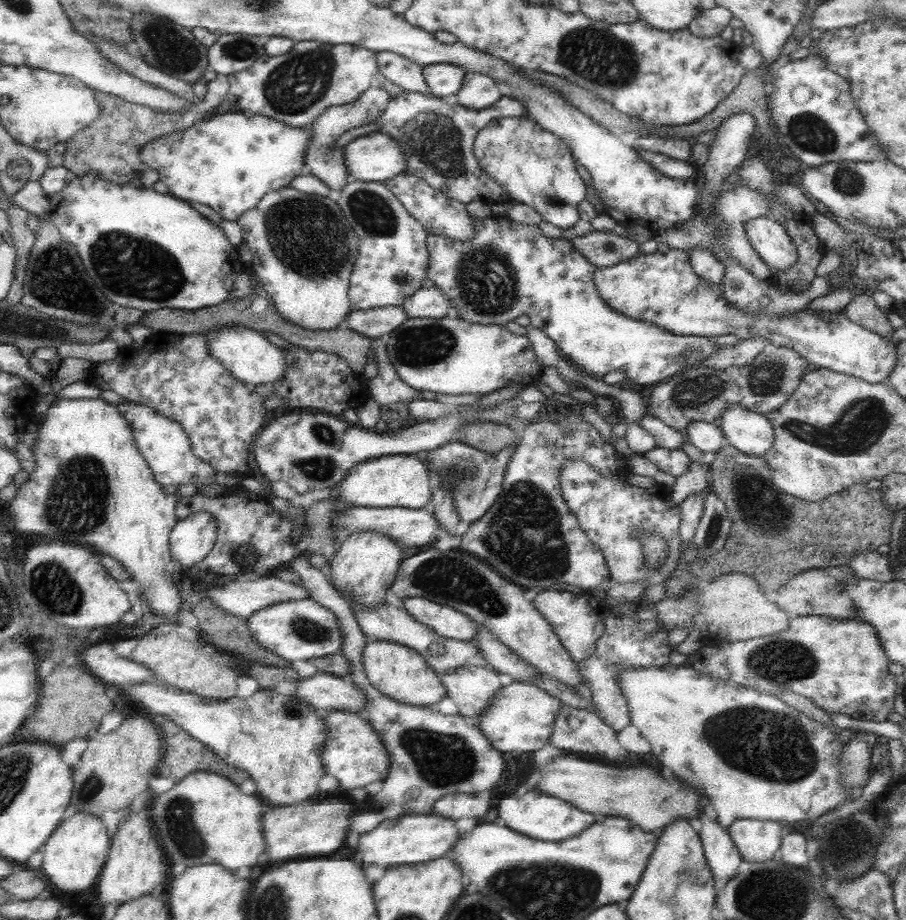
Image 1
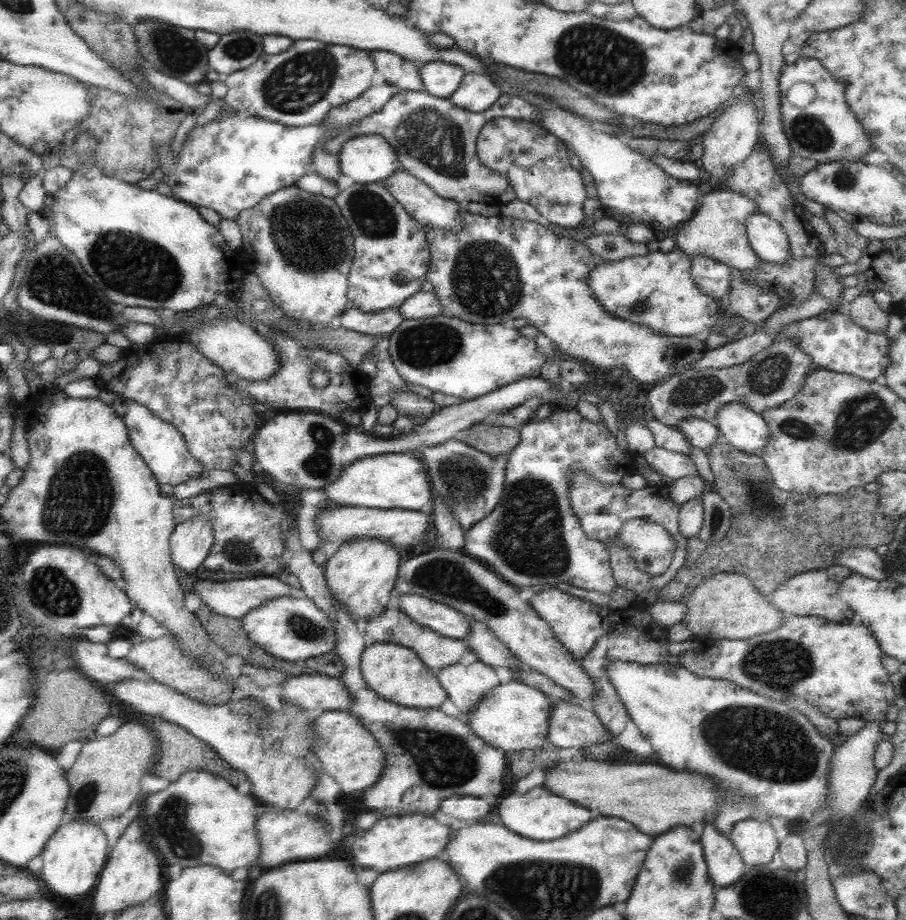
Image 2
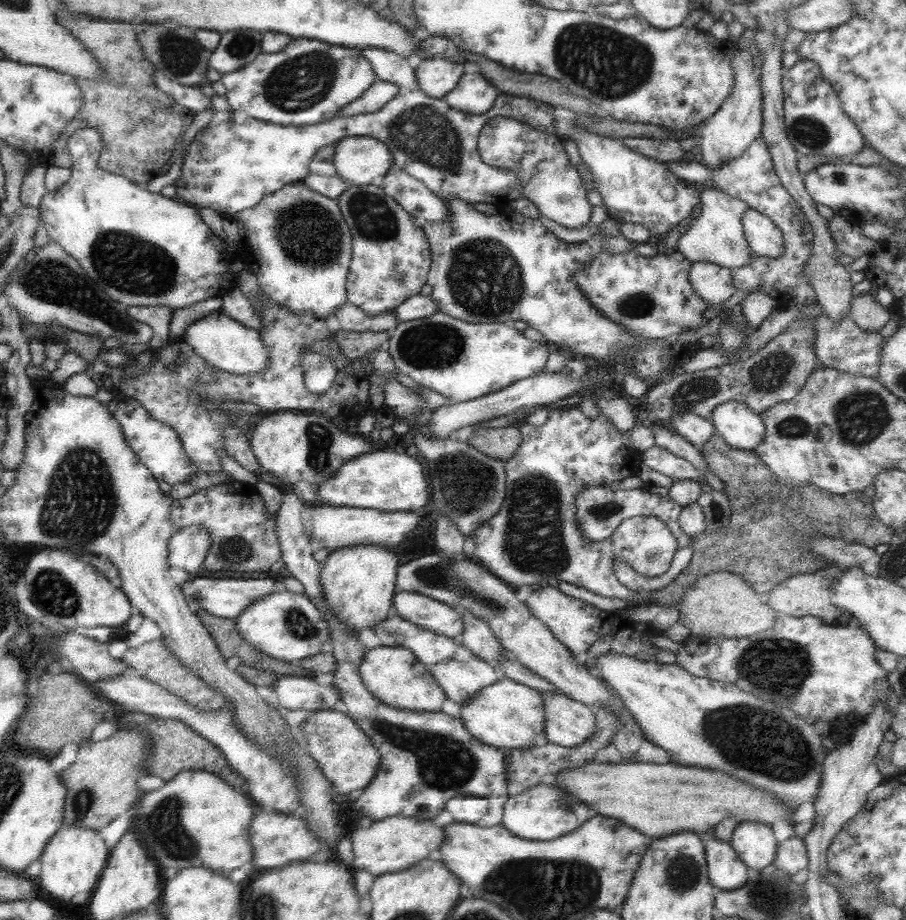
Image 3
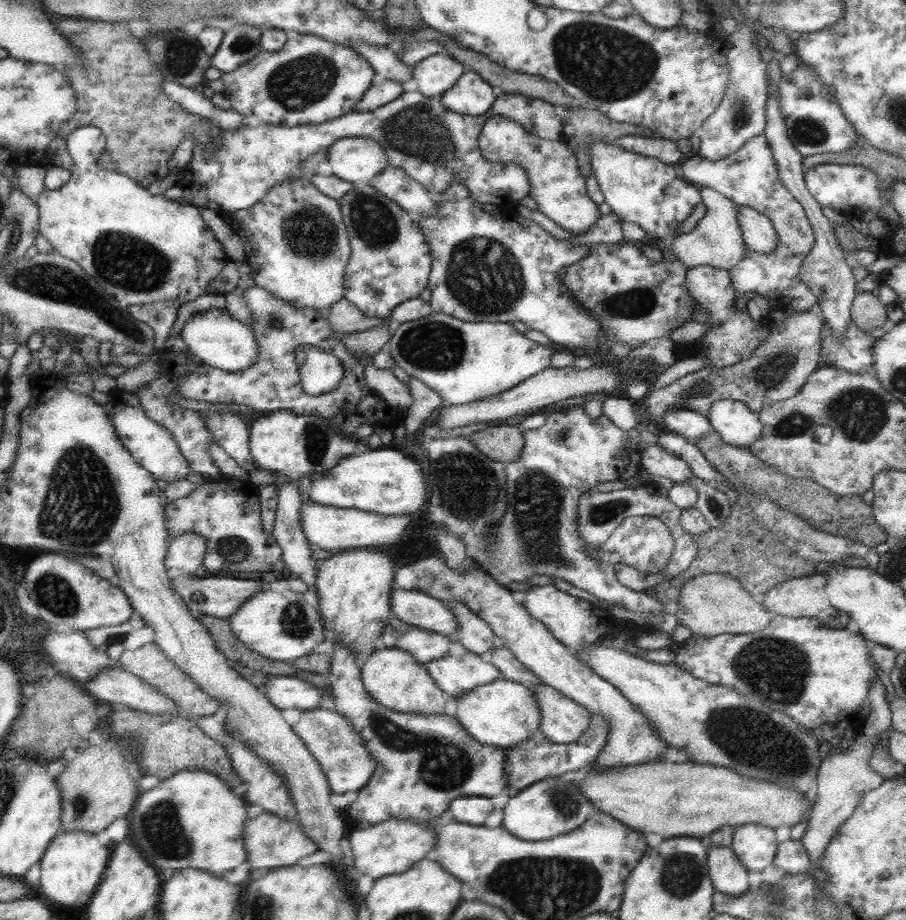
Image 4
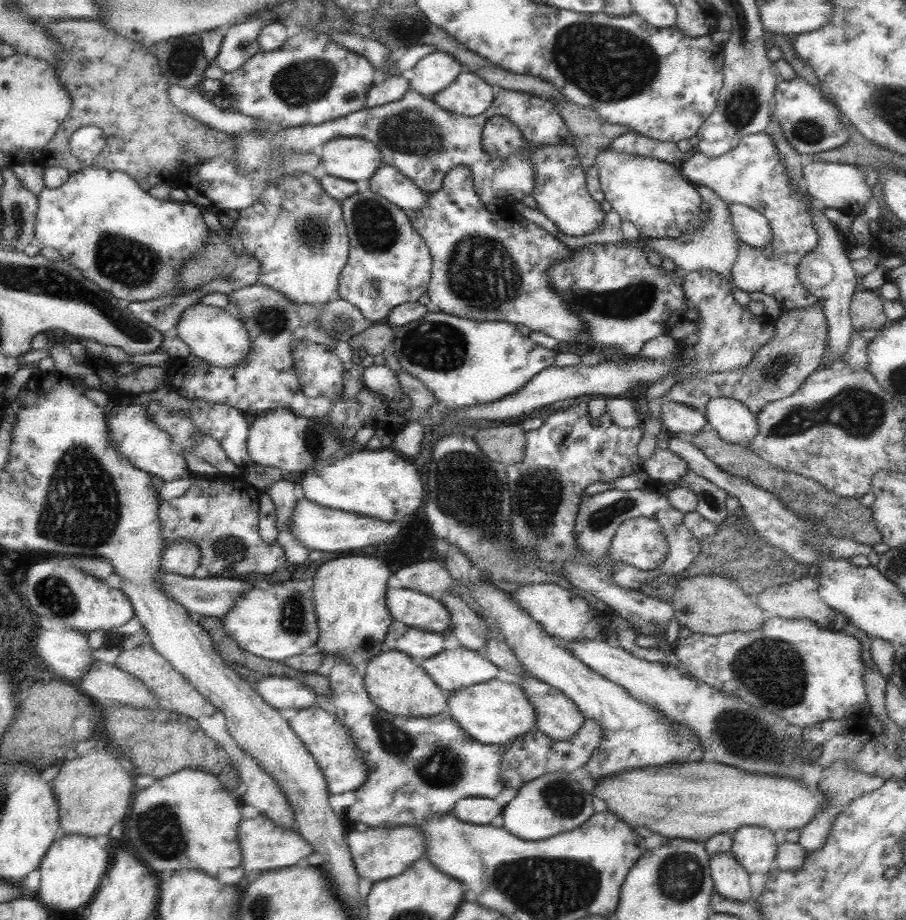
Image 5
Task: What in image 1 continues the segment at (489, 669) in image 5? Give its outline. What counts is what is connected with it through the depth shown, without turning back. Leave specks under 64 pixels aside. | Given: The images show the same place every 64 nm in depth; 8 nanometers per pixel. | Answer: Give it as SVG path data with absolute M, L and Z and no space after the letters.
M463 666L449 674L439 676L447 696L457 704L459 716L477 716L489 708L493 696L503 688L499 674L485 670L481 666Z

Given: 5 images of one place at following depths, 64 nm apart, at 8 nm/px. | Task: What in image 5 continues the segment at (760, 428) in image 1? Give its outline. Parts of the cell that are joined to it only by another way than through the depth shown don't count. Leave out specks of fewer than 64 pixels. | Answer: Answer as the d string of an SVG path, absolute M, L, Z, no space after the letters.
M713 398L705 406L705 418L707 418L707 430L715 430L715 434L727 442L737 446L747 446L755 434L757 434L757 418L753 412L749 412L741 402L731 398Z

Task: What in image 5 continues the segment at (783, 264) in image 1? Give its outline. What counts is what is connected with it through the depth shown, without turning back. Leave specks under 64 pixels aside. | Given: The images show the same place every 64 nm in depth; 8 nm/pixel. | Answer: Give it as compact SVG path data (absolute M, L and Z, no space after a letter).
M731 204L729 210L735 234L743 246L749 246L753 250L763 250L771 242L769 220L763 214L743 204Z

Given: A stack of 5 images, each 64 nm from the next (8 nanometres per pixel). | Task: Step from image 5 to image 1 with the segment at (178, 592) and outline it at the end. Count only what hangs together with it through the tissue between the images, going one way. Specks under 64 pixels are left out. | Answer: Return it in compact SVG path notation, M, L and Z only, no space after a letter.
M261 576L253 582L229 582L221 588L209 588L205 596L223 612L243 620L279 602L311 600L301 584L281 582L277 576Z

